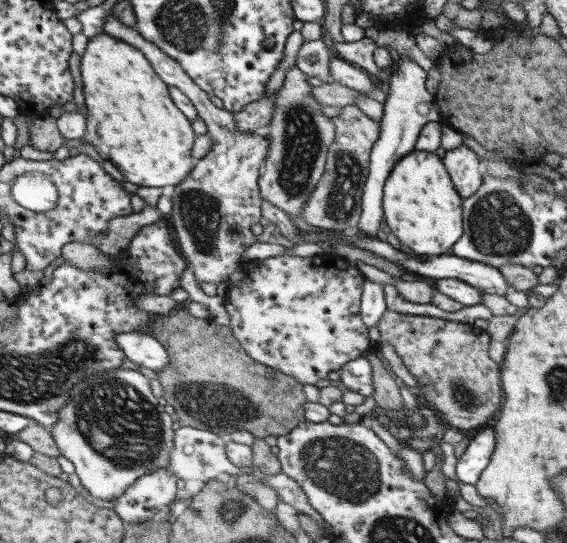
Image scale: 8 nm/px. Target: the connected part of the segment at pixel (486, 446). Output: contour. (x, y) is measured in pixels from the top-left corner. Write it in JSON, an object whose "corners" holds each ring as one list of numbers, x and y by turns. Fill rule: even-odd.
{"corners":[[481,429,473,439,470,439,466,451,457,459,455,473,462,483,474,485,480,472,490,461,494,448,494,429]]}

